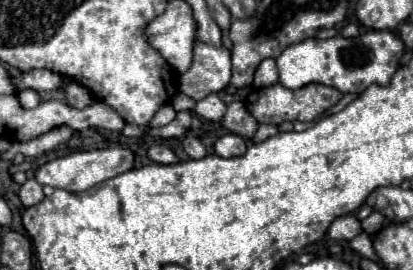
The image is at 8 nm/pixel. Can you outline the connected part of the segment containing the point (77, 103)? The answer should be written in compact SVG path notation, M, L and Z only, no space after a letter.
M70 82L70 84L64 88L64 92L66 92L66 98L68 98L68 104L74 106L74 108L86 108L88 104L94 102L92 96L90 96L90 92L88 92L84 86L76 84L76 82Z

